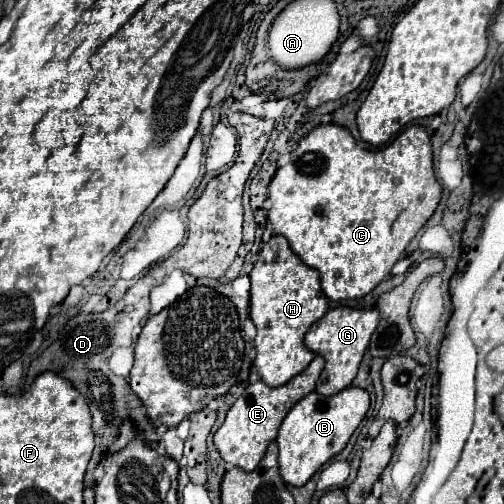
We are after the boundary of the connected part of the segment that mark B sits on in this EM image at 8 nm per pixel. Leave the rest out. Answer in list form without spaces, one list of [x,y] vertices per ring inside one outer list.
[[[346,387],[344,391],[324,397],[318,393],[310,393],[304,399],[300,399],[284,417],[276,445],[280,449],[278,453],[278,469],[280,477],[290,487],[302,487],[308,483],[308,479],[334,455],[338,455],[356,427],[362,423],[366,411],[370,407],[370,395],[360,387]]]

